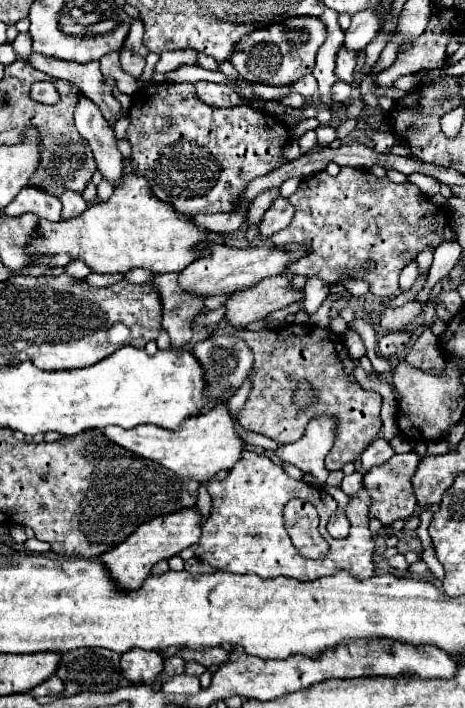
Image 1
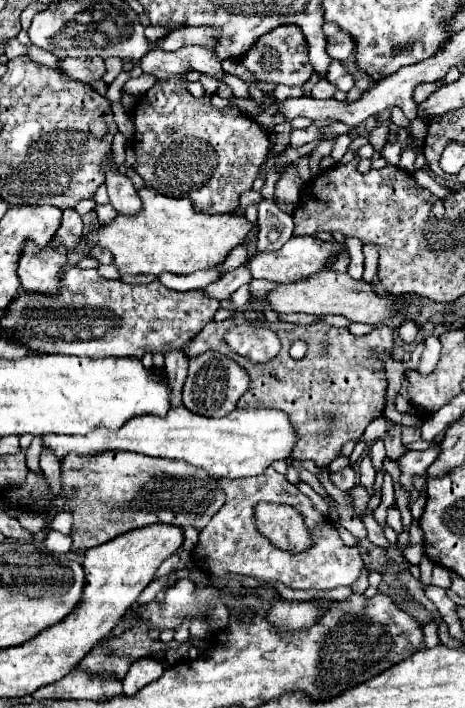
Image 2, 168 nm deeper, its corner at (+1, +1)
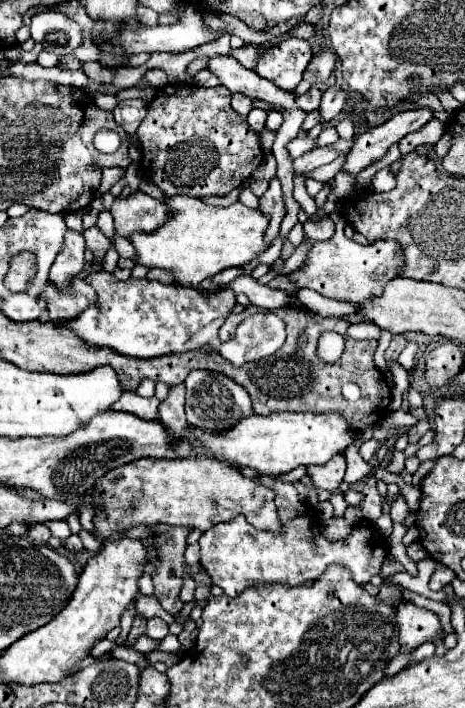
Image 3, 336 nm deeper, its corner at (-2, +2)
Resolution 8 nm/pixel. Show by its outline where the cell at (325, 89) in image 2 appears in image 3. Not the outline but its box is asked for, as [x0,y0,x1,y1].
[295,87,321,113]

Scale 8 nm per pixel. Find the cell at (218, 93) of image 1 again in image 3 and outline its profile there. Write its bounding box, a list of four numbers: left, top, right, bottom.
[231,93,253,115]

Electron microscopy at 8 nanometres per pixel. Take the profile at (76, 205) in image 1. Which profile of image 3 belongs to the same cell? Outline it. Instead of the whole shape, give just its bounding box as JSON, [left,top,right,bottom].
[49,231,85,289]

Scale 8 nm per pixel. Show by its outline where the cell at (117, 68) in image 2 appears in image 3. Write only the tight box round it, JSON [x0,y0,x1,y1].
[83,63,113,83]

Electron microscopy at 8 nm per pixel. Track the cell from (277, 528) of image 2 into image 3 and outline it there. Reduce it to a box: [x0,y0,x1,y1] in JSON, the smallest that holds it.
[95,459,281,539]

